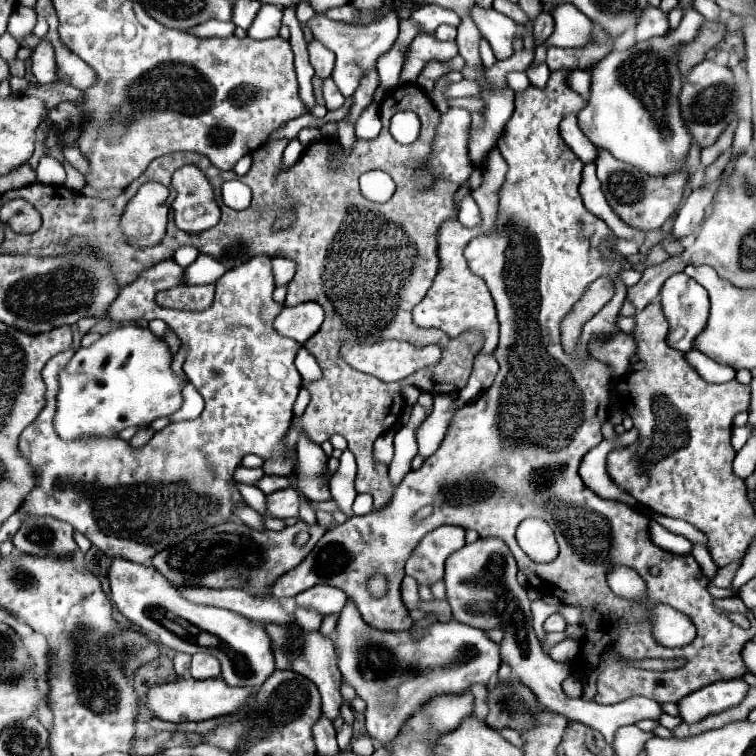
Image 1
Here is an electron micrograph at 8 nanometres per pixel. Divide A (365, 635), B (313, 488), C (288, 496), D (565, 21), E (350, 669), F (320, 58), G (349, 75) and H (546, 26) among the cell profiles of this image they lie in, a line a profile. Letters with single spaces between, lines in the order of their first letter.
A E
B
C
D
F
G
H

